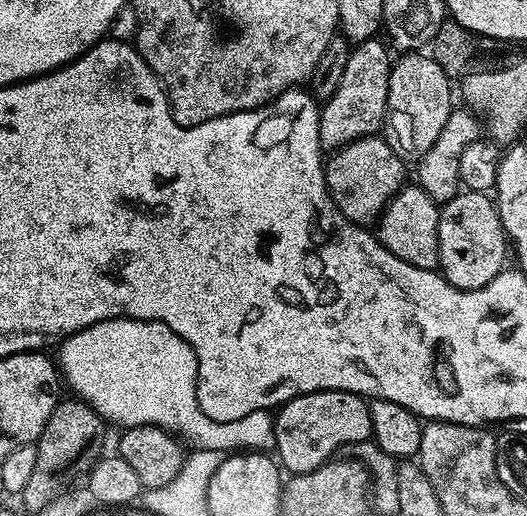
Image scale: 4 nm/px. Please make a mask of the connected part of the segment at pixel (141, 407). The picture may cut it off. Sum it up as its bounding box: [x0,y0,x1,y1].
[57,315,275,454]

